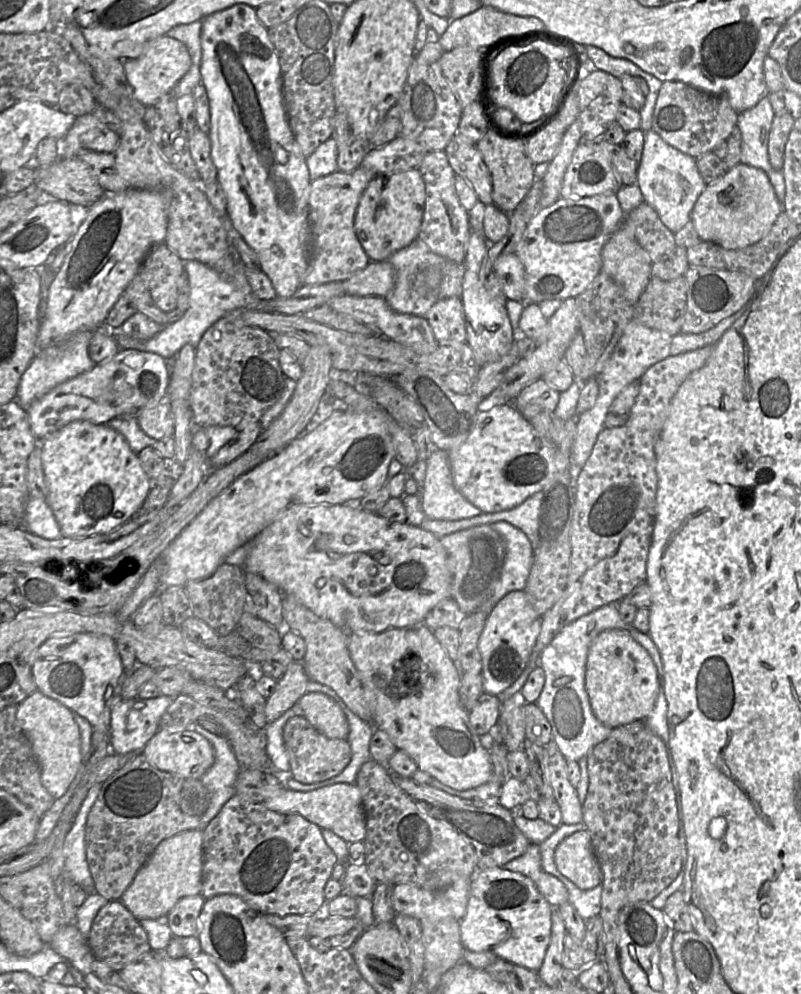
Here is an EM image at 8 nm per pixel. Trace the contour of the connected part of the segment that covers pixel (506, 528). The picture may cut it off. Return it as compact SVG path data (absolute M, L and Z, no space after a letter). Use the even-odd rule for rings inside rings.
M507 521L494 522L491 526L504 540L505 557L493 594L478 609L487 614L507 593L524 590L533 564L533 548L523 531Z

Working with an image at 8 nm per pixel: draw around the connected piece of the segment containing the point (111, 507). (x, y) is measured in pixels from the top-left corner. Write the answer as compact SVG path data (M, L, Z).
M73 421L39 441L47 486L47 503L62 537L87 538L106 534L136 516L151 486L151 479L125 438L111 427Z

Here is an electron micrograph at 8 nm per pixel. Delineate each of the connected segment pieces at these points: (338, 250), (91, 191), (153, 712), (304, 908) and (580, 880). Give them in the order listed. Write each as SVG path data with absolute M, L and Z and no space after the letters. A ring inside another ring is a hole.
M358 167L351 173L336 171L311 181L308 199L308 217L311 230L308 270L302 285L317 285L333 281L343 281L364 269L370 262L354 230L354 216L360 197L368 183L375 177L366 168Z
M79 157L60 158L49 166L39 167L35 183L56 199L85 208L106 194L92 168Z
M115 695L111 709L109 754L124 754L134 750L143 750L148 741L160 729L160 720L175 697L160 695L156 698L135 697L124 699Z
M233 795L203 830L202 891L205 899L232 894L263 914L317 915L326 904L324 887L338 859L326 844L321 828L300 814L272 811L261 802Z
M586 830L565 838L555 850L554 861L559 872L582 890L602 884L603 873Z

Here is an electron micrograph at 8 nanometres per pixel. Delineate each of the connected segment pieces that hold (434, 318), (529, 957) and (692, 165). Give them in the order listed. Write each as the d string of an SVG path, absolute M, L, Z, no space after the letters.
M449 297L437 301L427 312L425 319L438 344L466 342L465 315L459 297Z
M501 867L476 871L466 914L460 921L465 949L491 952L499 959L537 972L543 964L551 931L552 907L532 879Z
M653 129L644 135L636 183L644 202L656 211L661 222L674 234L691 220L695 203L707 185L698 170L697 159L667 144Z

